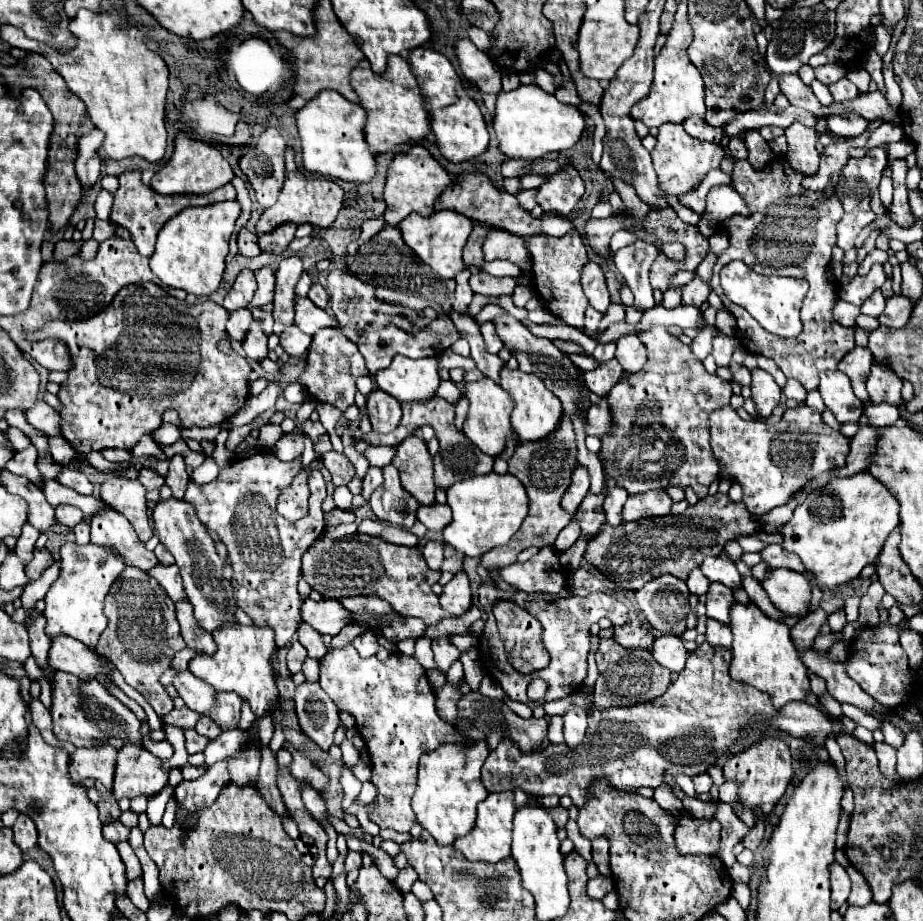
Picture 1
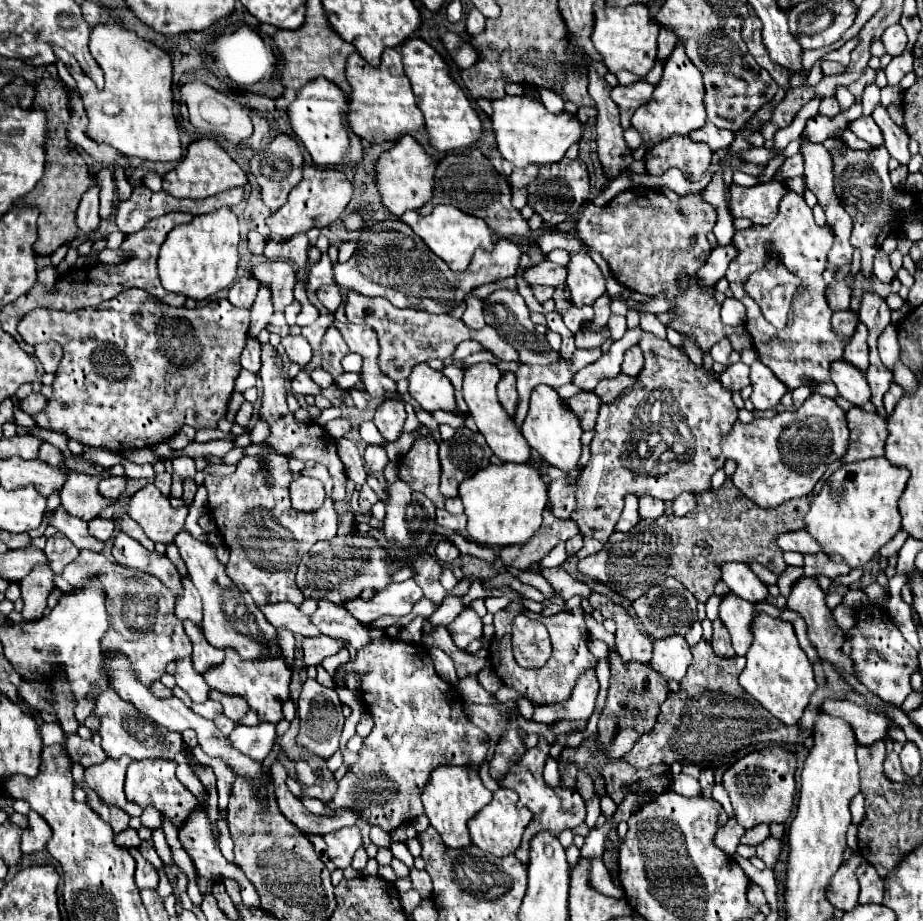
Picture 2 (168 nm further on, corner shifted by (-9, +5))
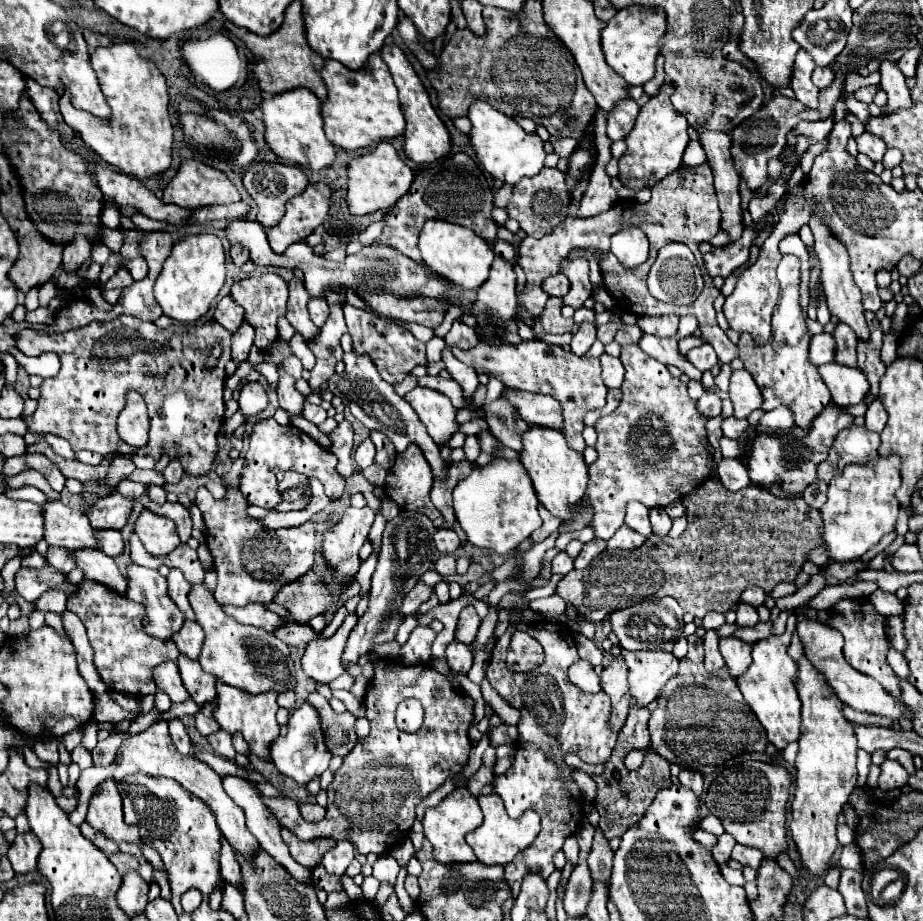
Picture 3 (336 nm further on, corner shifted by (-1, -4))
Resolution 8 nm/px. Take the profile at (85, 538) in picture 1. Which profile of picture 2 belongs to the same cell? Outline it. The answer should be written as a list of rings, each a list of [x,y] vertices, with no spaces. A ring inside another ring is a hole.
[[[95,517],[95,519],[91,519],[87,525],[89,525],[89,533],[91,533],[95,539],[99,539],[99,541],[107,541],[107,539],[113,537],[113,531],[115,531],[115,525],[113,525],[113,523],[105,523],[103,519]]]

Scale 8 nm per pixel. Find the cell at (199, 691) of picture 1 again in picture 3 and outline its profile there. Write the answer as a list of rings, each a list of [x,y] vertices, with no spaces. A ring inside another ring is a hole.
[[[175,662],[159,664],[159,668],[155,668],[155,672],[153,672],[153,680],[155,680],[157,688],[171,698],[171,702],[185,702],[189,698],[187,690],[183,688],[179,668]]]

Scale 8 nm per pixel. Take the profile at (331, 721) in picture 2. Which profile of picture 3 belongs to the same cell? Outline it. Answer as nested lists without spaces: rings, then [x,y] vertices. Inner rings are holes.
[[[305,702],[299,710],[295,710],[291,714],[289,724],[287,724],[287,736],[278,737],[275,744],[271,744],[271,758],[277,766],[277,770],[283,776],[295,780],[299,786],[309,784],[313,778],[319,778],[327,770],[331,752],[325,746],[323,730],[319,728],[319,716],[317,716],[315,708],[311,708],[311,704]]]

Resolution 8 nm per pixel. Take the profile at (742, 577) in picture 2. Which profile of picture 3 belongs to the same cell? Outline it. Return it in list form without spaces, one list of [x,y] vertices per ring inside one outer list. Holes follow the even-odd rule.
[[[739,602],[737,604],[737,624],[739,626],[755,626],[759,622],[759,616],[757,616],[757,610],[745,602]]]

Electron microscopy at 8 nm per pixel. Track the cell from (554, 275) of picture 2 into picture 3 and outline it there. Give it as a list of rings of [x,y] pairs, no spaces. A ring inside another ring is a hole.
[[[555,274],[555,276],[549,276],[545,282],[543,282],[543,290],[547,290],[549,296],[557,296],[557,298],[563,298],[567,292],[569,292],[571,284],[567,280],[565,274]]]

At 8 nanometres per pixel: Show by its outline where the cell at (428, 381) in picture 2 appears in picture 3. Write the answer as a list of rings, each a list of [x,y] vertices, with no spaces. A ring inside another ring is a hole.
[[[417,386],[407,392],[407,402],[413,406],[419,420],[427,426],[429,436],[437,444],[447,444],[459,430],[459,424],[455,422],[455,408],[445,394]]]

